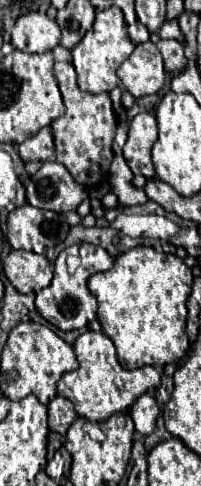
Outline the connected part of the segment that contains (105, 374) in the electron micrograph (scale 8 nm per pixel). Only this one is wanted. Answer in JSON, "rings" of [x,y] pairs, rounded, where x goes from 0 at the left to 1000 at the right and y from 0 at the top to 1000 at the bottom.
{"rings":[[[433,679],[373,700],[363,720],[383,728],[393,757],[303,774],[284,786],[284,811],[353,823],[383,852],[443,868],[512,868],[582,848],[632,848],[701,811],[761,811],[791,794],[801,774],[761,753],[711,753],[692,761],[602,757],[572,733],[572,712],[512,683]]]}

